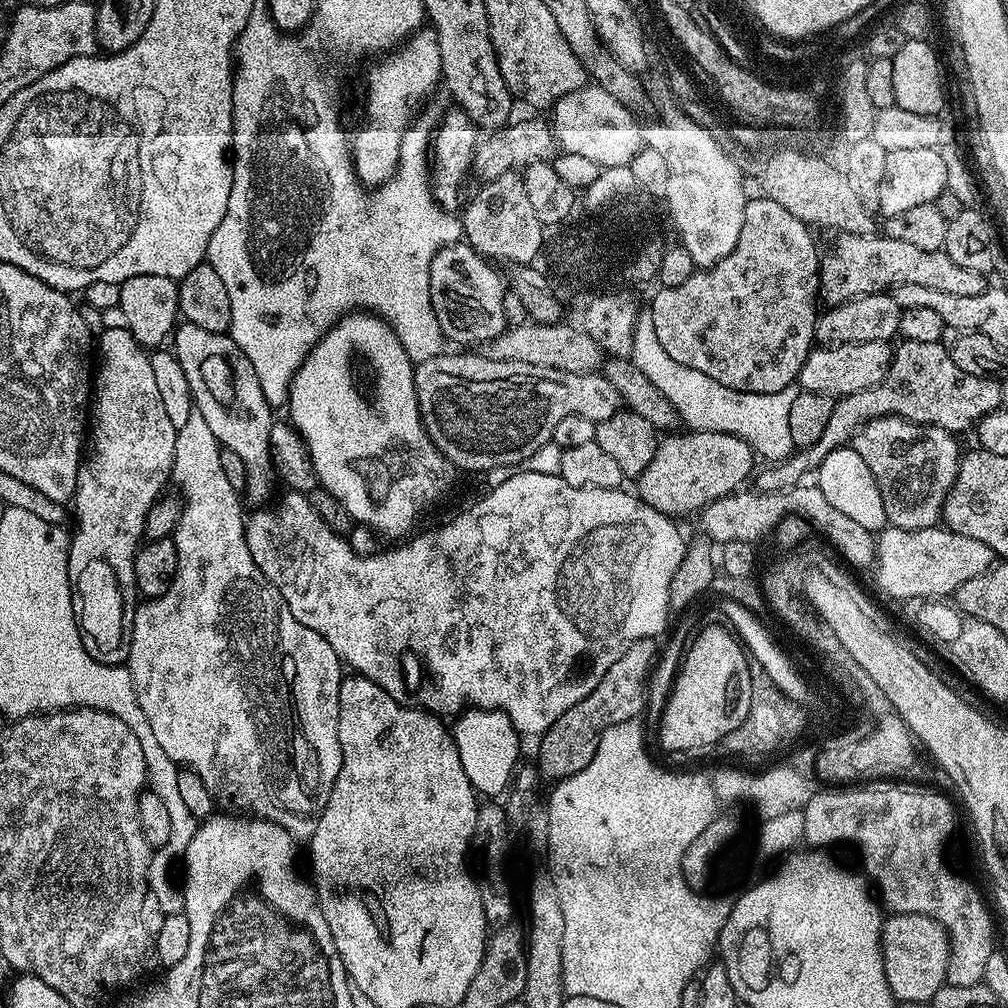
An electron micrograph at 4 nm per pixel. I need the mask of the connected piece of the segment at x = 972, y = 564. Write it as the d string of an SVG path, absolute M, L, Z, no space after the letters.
M888 526L878 538L878 567L875 572L877 571L876 580L886 595L915 602L921 598L951 597L958 590L958 586L962 586L962 582L970 582L970 578L978 578L978 574L988 571L993 564L994 553L990 546L986 546L986 542L978 542L978 538L952 532L947 526L919 528L909 532Z

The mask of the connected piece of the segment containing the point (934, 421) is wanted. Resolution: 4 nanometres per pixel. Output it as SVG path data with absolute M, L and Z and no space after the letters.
M901 339L896 344L888 373L877 385L860 393L839 397L835 401L830 420L818 442L809 448L801 448L786 457L769 463L755 477L755 487L761 492L786 492L801 483L808 471L819 469L820 464L835 448L845 447L860 427L874 418L900 416L913 420L921 426L944 428L947 432L960 434L963 428L971 429L983 416L995 412L1002 404L1001 381L991 376L966 374L954 366L951 351L943 343L914 342Z

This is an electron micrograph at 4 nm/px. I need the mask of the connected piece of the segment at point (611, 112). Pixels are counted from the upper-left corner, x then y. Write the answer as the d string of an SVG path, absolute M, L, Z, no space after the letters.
M585 86L556 101L550 112L550 127L563 151L591 158L603 170L610 166L631 165L645 147L645 129L632 116L635 116L633 109L606 94L606 90Z

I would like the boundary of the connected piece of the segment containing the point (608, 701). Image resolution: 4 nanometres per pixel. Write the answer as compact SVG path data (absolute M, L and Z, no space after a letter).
M642 638L634 642L614 666L604 672L602 682L582 702L570 706L554 726L547 728L539 737L540 764L538 771L545 781L559 782L570 778L570 774L578 774L578 770L586 770L590 766L590 758L598 750L598 742L602 734L610 726L618 726L627 720L637 719L648 700L647 683L651 677L654 665L650 656L658 656L657 641L653 638Z

